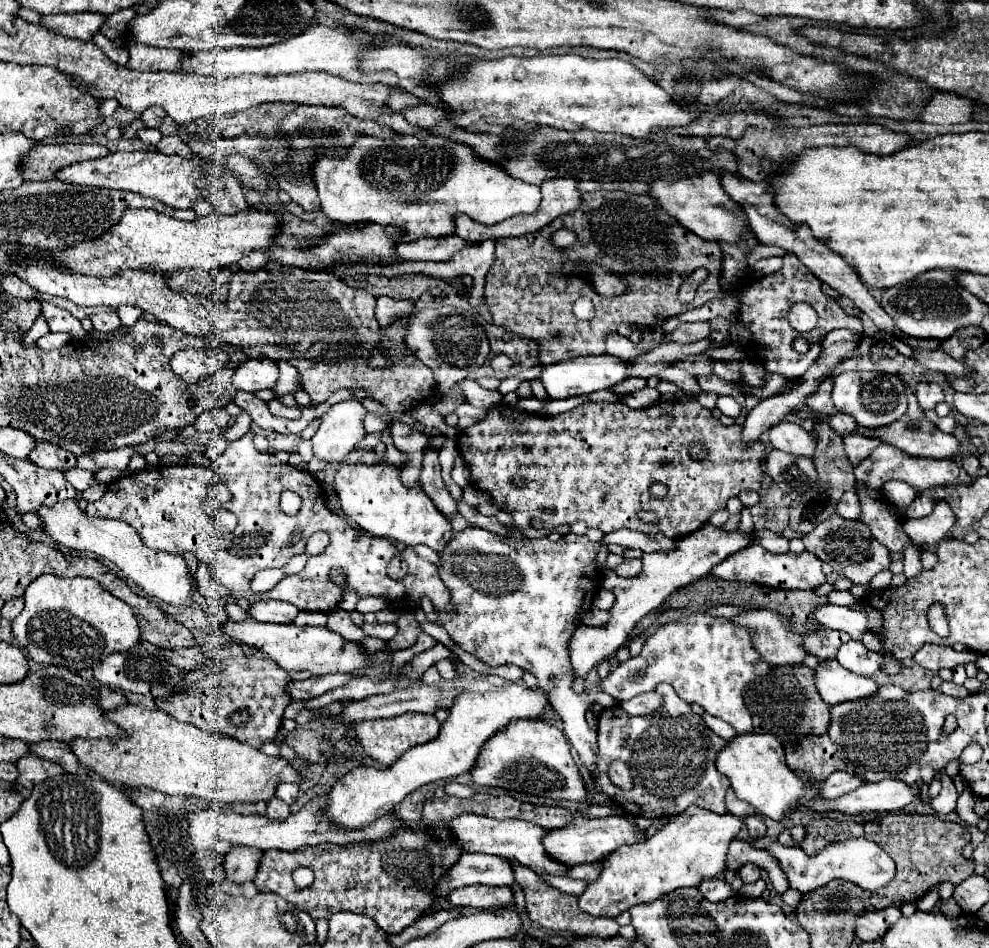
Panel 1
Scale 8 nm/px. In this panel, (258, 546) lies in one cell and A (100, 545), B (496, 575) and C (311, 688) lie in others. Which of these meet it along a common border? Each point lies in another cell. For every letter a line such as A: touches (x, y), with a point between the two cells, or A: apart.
A: touches (133, 528)
B: touches (441, 579)
C: apart

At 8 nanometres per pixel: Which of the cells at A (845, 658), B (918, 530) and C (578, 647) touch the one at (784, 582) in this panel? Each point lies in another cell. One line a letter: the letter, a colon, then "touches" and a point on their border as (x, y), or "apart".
A: apart
B: apart
C: touches (727, 556)

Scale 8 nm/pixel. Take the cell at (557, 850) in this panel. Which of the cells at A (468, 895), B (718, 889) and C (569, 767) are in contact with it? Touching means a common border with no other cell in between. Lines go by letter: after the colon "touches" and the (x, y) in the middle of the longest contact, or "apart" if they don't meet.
A: apart
B: apart
C: apart

